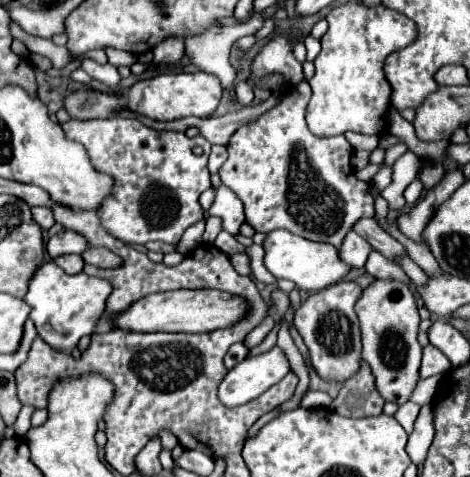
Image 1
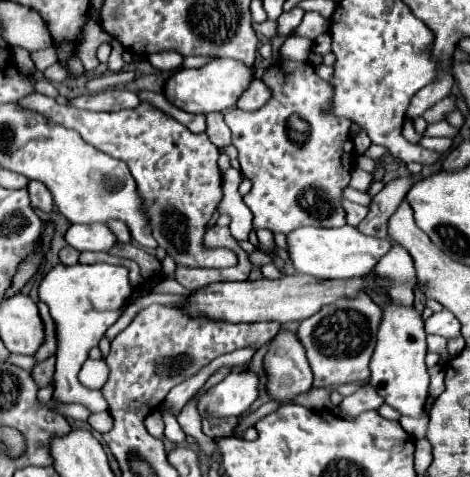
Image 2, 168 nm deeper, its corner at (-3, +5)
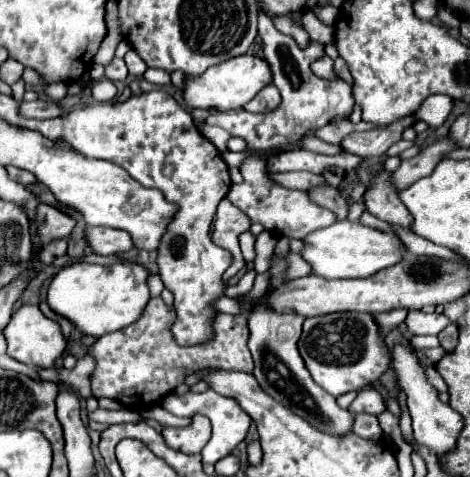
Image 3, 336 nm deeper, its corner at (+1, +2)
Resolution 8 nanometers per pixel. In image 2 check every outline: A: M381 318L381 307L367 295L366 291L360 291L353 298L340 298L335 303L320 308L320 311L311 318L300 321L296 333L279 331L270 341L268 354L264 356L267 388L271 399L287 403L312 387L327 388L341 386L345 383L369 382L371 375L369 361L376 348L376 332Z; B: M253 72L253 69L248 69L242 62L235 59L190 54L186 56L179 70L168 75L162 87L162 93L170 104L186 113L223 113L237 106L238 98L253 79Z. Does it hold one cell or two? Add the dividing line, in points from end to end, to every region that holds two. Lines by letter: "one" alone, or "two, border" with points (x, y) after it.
A: two, border (296, 333), (311, 370), (313, 386)
B: two, border (212, 60), (202, 66), (181, 68)

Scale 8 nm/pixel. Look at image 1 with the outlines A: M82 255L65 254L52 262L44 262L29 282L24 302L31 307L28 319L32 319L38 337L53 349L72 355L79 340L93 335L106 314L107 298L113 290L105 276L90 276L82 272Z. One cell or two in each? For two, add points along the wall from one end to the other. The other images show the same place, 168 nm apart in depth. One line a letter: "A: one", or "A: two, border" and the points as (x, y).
A: two, border (53, 261), (66, 273), (81, 272)

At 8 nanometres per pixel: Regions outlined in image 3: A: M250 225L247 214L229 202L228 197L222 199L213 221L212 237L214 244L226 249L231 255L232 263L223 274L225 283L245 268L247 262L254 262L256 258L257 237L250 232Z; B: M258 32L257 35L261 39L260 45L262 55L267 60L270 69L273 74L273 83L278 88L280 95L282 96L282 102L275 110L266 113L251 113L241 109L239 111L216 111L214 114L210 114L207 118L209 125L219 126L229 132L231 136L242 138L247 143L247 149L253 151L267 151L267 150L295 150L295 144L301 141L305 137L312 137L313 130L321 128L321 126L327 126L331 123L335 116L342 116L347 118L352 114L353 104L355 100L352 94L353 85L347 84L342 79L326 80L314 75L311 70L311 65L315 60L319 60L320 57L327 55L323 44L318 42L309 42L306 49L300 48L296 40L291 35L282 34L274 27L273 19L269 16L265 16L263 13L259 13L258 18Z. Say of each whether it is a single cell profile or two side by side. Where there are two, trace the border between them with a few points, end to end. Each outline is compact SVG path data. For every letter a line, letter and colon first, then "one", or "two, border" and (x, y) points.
A: two, border (249, 231), (244, 231), (238, 237), (238, 245), (246, 262)
B: one

